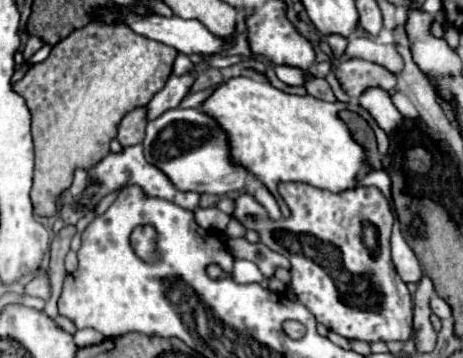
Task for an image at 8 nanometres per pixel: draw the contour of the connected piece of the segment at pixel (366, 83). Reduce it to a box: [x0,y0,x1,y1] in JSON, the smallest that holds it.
[335,59,397,99]

